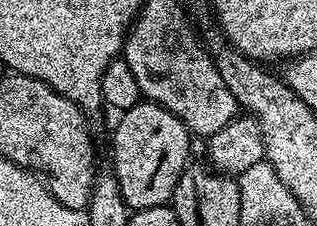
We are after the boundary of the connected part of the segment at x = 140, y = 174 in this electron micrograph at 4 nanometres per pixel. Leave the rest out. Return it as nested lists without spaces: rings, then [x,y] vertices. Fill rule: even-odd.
[[[140,102],[122,113],[115,124],[115,165],[119,189],[128,209],[138,210],[167,204],[175,195],[181,174],[187,169],[193,137],[169,110],[159,104]]]

